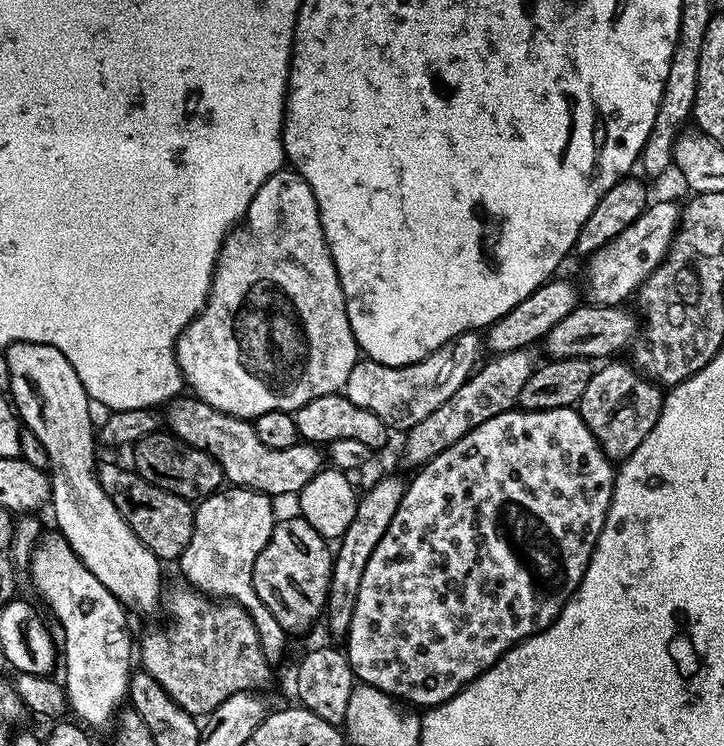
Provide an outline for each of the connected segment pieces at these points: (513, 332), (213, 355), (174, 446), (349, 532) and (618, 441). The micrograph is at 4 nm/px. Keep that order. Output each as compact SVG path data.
M560 279L547 280L542 286L538 286L538 290L534 290L534 294L518 302L514 310L510 310L505 316L488 325L482 340L487 351L489 348L489 353L501 356L510 350L522 350L539 345L544 337L550 334L550 330L554 330L554 326L558 326L558 322L566 318L566 314L570 314L578 307L582 300L582 292L577 281L575 284L572 280Z
M295 170L275 172L273 176L266 178L266 182L262 182L258 194L254 194L250 206L244 211L244 219L225 236L216 259L216 269L212 275L212 285L204 308L184 327L182 334L176 340L176 361L180 372L184 375L184 383L191 389L197 400L214 406L214 410L252 422L257 416L270 414L270 410L294 414L299 408L306 406L306 402L314 402L314 398L337 395L346 386L346 378L350 378L350 370L354 370L357 359L356 339L350 330L350 318L346 310L338 270L334 266L322 230L318 202L308 183Z
M157 430L142 438L131 449L134 470L146 482L158 486L162 490L170 490L170 494L178 494L189 502L199 502L205 496L221 491L225 483L222 466L208 452L198 450L186 442L182 442L171 431Z
M384 476L377 484L368 488L368 493L361 495L356 502L354 519L340 536L332 557L332 573L328 583L328 602L326 620L328 628L340 638L347 637L350 622L354 618L354 602L358 602L358 586L362 586L362 573L366 570L366 562L370 562L370 554L374 554L374 546L382 542L382 534L390 526L394 514L404 497L405 481L396 476Z
M616 362L601 363L593 371L578 411L609 460L623 462L630 454L634 454L634 450L638 450L638 446L642 446L646 434L654 430L664 405L665 393L661 385L649 380L631 363L612 363Z

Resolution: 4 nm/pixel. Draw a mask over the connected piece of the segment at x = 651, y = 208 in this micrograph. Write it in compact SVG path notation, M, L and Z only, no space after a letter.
M660 200L649 203L644 213L618 238L606 242L598 251L587 257L588 273L582 280L582 288L587 299L594 304L619 304L623 305L628 299L639 293L640 287L654 274L654 270L668 257L668 250L672 240L676 237L676 230L680 223L682 208L672 200Z

